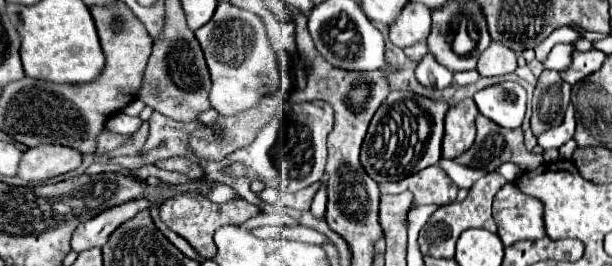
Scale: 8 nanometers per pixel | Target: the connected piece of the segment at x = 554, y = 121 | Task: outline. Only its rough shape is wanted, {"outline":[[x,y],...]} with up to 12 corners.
{"outline":[[558,71],[538,77],[532,97],[532,133],[562,125],[570,85]]}

